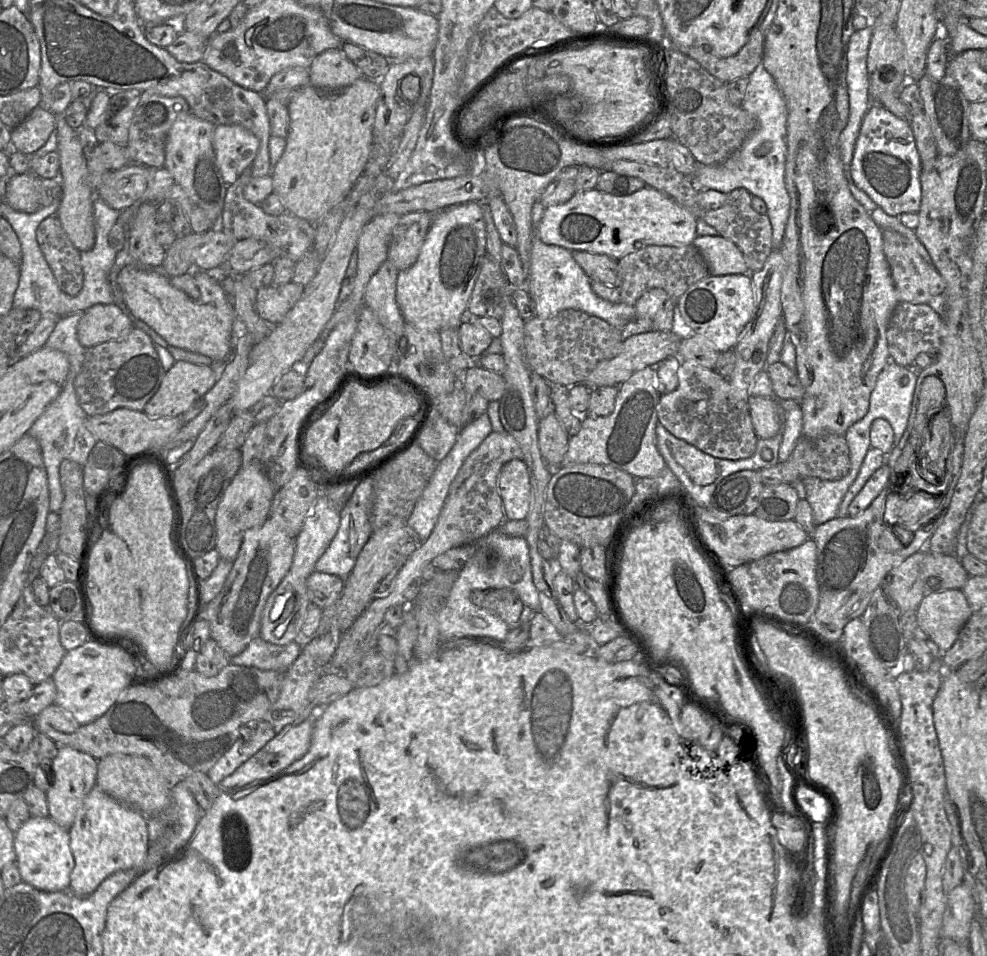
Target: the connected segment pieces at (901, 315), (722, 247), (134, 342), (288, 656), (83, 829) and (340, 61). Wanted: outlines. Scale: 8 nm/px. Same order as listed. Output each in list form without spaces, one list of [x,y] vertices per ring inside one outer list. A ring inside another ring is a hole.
[[[899,302],[894,308],[886,330],[890,360],[909,367],[920,353],[937,353],[942,336],[942,317],[928,304]]]
[[[697,235],[692,245],[702,255],[709,275],[749,274],[743,253],[729,239],[720,235]]]
[[[134,326],[122,339],[107,341],[86,349],[82,368],[75,379],[78,402],[88,416],[107,414],[118,408],[143,411],[145,404],[158,390],[165,372],[151,337]]]
[[[256,637],[244,651],[231,657],[231,663],[285,673],[302,653],[302,647],[295,641],[280,646]]]
[[[96,785],[85,797],[69,829],[74,868],[70,890],[79,897],[88,896],[111,874],[127,869],[141,869],[149,847],[148,817],[119,802]]]
[[[341,47],[321,52],[314,58],[308,69],[309,84],[320,89],[345,87],[363,76]]]

